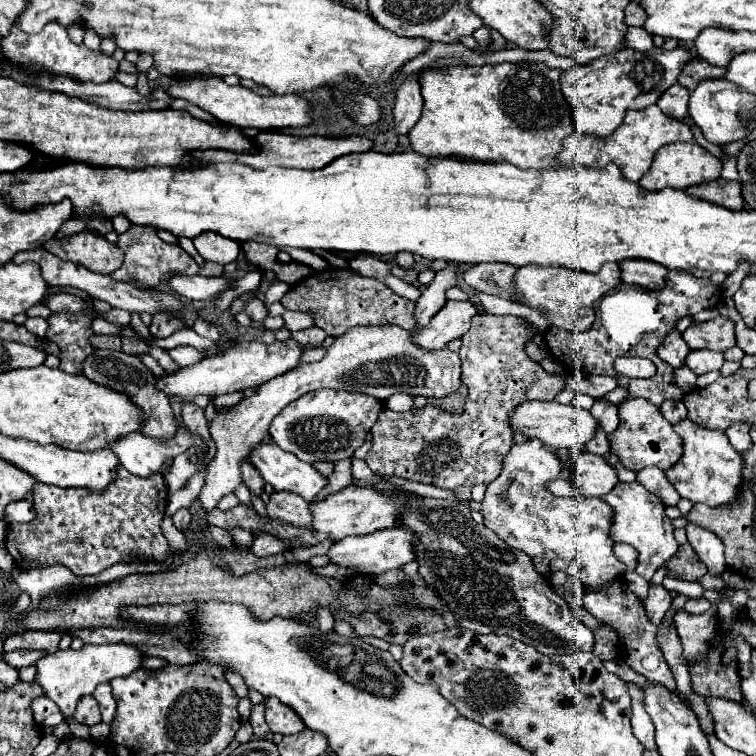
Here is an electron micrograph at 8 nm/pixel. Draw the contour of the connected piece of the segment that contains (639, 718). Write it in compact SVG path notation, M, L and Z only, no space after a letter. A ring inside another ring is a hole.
M632 686L632 688L628 688L628 694L632 698L632 718L630 718L630 724L632 724L634 736L644 744L644 748L656 748L654 728L652 728L650 716L644 710L644 694L642 694L642 690Z

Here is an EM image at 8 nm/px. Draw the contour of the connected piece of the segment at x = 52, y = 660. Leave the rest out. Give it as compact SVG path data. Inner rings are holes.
M84 644L82 650L60 650L56 654L46 654L36 662L36 684L44 690L44 696L50 698L62 712L66 720L74 716L74 708L82 696L94 692L94 688L102 682L110 682L116 676L128 676L140 668L142 656L136 648L128 648L126 644L106 644L92 646Z

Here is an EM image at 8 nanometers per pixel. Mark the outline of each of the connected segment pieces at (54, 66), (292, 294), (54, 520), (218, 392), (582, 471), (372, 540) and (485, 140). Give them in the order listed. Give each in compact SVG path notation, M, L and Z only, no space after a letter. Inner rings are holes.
M46 24L46 28L36 36L24 36L16 26L12 26L6 40L2 40L2 50L4 50L4 56L12 64L20 66L24 74L28 74L30 78L48 74L48 76L72 78L78 82L102 84L102 82L108 82L118 72L118 62L114 58L102 54L100 50L92 52L86 46L76 46L68 38L68 32L64 28L58 28L58 24Z
M326 268L322 272L314 272L294 284L290 292L280 300L286 310L312 312L314 322L330 336L342 336L354 326L384 326L394 324L406 330L416 328L414 308L416 304L394 294L384 282L376 278L364 278L350 268Z
M118 466L114 482L104 490L88 490L88 488L58 488L36 484L32 488L34 510L36 516L28 524L10 524L6 530L6 550L12 554L14 564L20 570L44 568L62 564L70 568L76 576L94 576L112 564L128 562L132 552L144 552L148 559L164 562L168 558L168 542L161 531L162 518L166 514L168 504L168 486L162 474L152 474L148 478L140 478L130 474L124 466Z
M292 338L286 342L274 342L274 344L264 344L264 342L238 342L230 346L228 350L222 350L210 358L202 358L200 362L192 366L178 368L172 374L160 376L156 380L156 388L164 392L168 398L178 398L180 402L192 402L196 396L204 394L208 398L230 394L230 392L242 392L248 388L262 386L264 382L288 372L290 368L300 364L300 354L302 346L296 344Z
M582 450L574 456L574 484L584 496L604 496L618 484L618 474L606 456Z
M388 528L388 530L378 530L368 536L348 536L346 540L338 540L330 546L328 554L332 564L352 568L360 574L380 574L386 570L396 570L402 568L406 562L414 560L414 548L412 548L412 532L406 528Z
M542 62L486 64L486 66L448 66L442 70L422 70L418 74L424 98L422 118L408 138L414 152L436 158L466 158L480 162L510 162L518 168L558 168L556 154L562 140L574 132L572 106L560 90L562 70Z

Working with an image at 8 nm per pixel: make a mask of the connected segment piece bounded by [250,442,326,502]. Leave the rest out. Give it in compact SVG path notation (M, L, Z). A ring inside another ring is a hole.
M262 442L256 450L252 450L250 464L274 490L296 492L306 502L312 502L326 486L326 478L320 476L312 464L298 460L292 452L286 452L276 444Z

